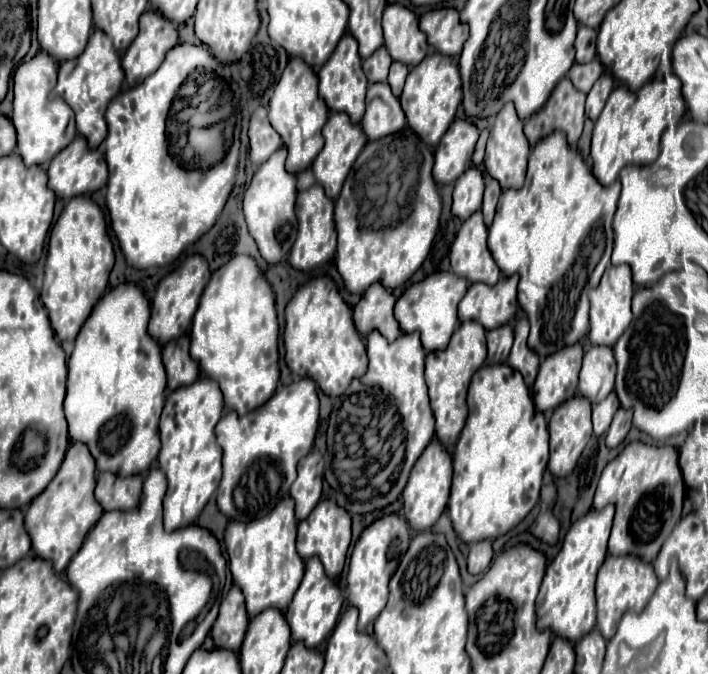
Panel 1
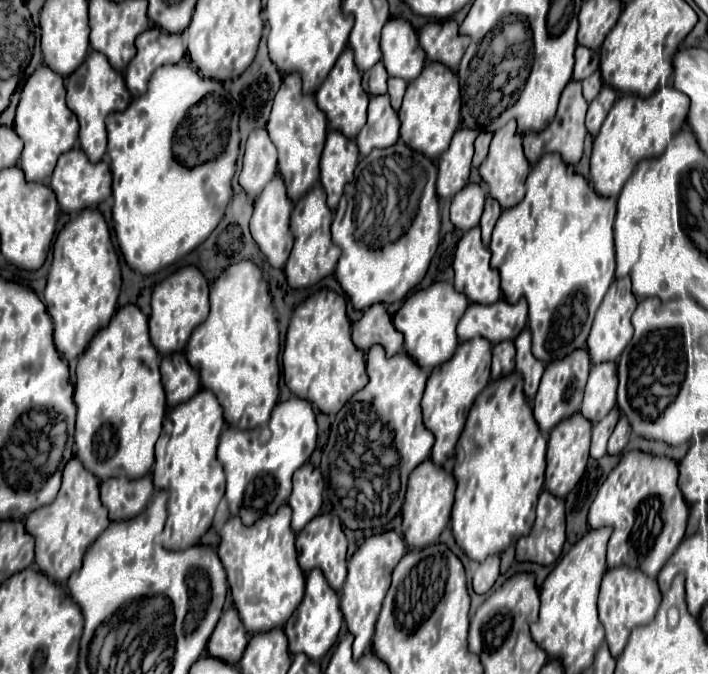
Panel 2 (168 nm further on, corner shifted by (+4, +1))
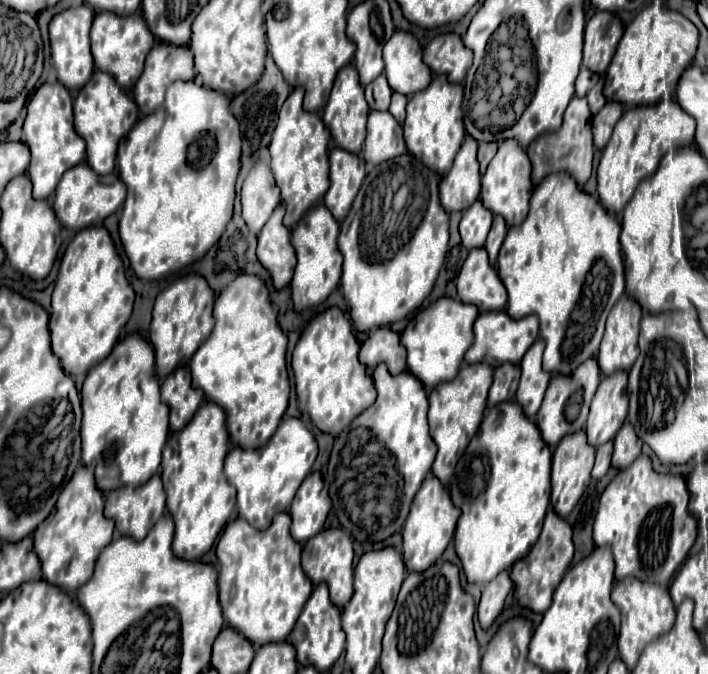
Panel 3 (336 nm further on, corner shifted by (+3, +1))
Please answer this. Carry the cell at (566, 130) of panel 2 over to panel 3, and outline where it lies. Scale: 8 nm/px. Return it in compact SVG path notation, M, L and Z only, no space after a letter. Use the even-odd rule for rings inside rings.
M574 97L564 113L564 123L558 131L554 133L546 133L542 135L538 141L534 141L528 147L528 157L532 163L532 181L534 185L538 185L544 177L548 177L550 173L558 173L558 171L566 171L570 173L578 187L582 187L590 175L592 175L592 159L594 159L594 145L592 145L592 113L588 109L586 99L578 99Z

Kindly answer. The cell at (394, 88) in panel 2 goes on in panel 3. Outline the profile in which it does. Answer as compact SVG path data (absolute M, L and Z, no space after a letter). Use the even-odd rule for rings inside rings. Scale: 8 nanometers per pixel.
M394 93L394 95L392 95L390 113L394 115L394 119L396 119L398 123L404 123L404 119L406 119L406 103L408 103L408 99L402 97L400 93Z

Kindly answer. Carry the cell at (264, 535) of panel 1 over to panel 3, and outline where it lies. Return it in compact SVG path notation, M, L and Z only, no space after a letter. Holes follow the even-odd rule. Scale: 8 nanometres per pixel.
M278 513L264 531L254 529L244 519L232 521L222 531L216 557L220 561L218 587L224 621L256 647L286 641L314 589L300 567L300 553L302 545L290 537L288 513Z

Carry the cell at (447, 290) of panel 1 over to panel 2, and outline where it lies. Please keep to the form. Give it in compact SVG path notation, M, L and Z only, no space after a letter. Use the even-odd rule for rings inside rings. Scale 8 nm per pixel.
M435 281L427 289L413 291L405 299L403 307L393 315L393 325L405 335L405 353L425 369L445 363L455 353L455 347L459 343L455 327L467 305L469 299L465 293L455 291L455 287L447 281Z

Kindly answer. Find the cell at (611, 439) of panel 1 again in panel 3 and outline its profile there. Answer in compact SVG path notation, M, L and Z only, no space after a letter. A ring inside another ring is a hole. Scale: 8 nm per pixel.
M626 421L622 429L618 431L614 439L614 455L612 455L612 467L626 469L636 457L642 453L642 441L634 433L634 427Z

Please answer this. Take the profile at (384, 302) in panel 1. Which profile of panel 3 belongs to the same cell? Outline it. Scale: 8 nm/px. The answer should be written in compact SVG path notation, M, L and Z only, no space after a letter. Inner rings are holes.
M376 329L360 347L360 361L364 363L368 375L376 369L378 363L386 363L392 375L404 373L406 367L406 349L402 349L400 335L386 329Z

